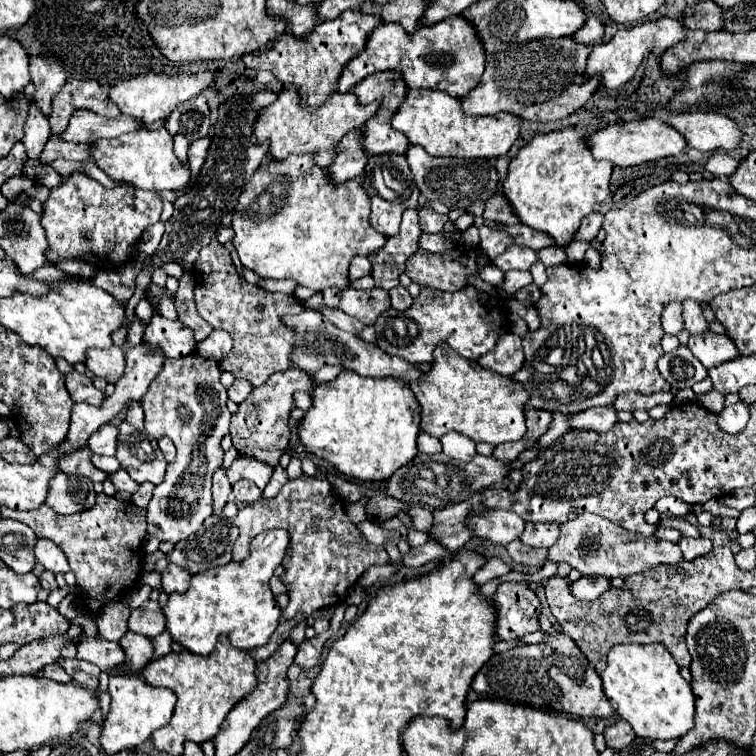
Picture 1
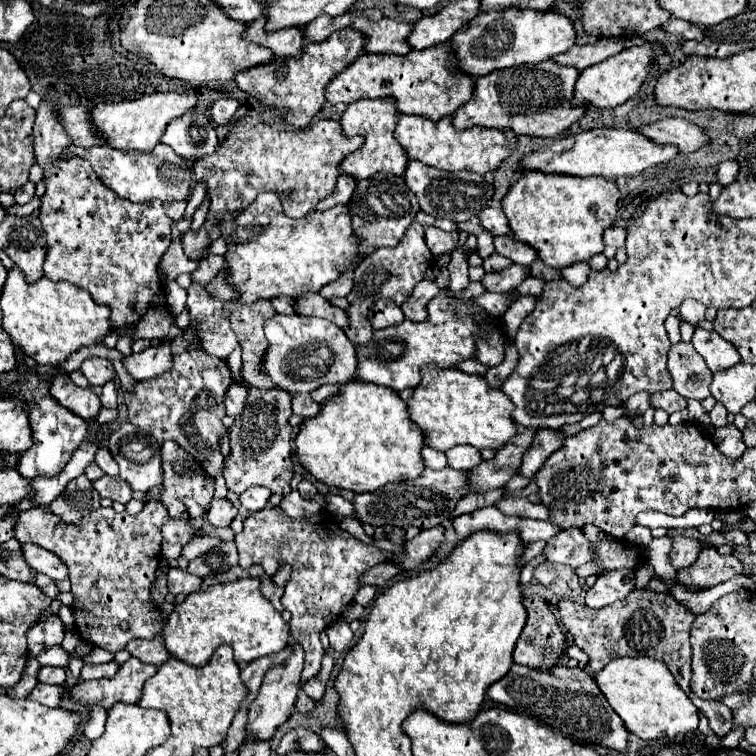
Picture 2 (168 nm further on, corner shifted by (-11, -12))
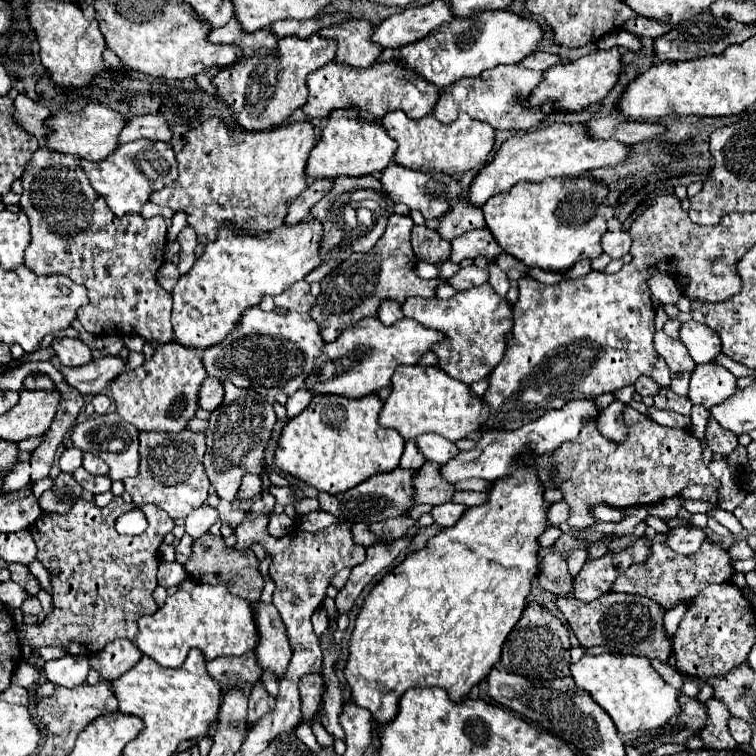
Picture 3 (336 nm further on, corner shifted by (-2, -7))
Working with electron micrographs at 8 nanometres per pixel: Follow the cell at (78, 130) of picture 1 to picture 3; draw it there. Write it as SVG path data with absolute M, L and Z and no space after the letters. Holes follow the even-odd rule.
M18 95L14 99L14 121L28 131L34 137L46 137L48 135L48 127L46 127L46 119L50 117L50 111L46 107L42 107L40 103L34 103L32 99L28 99L26 95Z

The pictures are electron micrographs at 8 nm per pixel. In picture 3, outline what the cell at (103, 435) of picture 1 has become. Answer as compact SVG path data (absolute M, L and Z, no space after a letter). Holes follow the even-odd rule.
M84 453L82 459L84 459L84 461L82 461L82 467L84 467L88 473L92 473L92 475L108 475L106 463L104 463L102 459L98 459L96 455Z

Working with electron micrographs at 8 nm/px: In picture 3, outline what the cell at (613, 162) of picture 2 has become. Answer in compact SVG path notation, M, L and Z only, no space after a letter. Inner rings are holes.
M552 123L544 129L516 133L502 143L502 147L496 151L496 157L472 179L464 199L470 205L482 207L490 197L510 191L518 181L540 183L548 177L580 177L588 169L622 163L628 157L628 151L628 145L618 141L590 139L582 123Z

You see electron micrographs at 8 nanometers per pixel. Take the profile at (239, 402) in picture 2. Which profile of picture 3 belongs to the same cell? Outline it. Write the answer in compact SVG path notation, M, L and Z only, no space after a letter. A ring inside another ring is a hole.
M208 377L206 381L202 381L202 391L198 391L198 407L206 409L206 411L214 411L224 397L224 387L218 379Z

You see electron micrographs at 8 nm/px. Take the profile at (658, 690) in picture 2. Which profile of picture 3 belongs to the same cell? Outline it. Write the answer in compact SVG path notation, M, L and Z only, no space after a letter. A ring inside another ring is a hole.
M584 655L578 663L570 665L570 675L576 683L576 687L580 687L582 691L586 691L614 721L616 729L620 733L632 733L632 731L646 731L646 729L656 729L660 725L664 725L670 717L680 713L680 705L678 705L678 691L668 685L650 665L650 661L646 657L634 657L634 655Z

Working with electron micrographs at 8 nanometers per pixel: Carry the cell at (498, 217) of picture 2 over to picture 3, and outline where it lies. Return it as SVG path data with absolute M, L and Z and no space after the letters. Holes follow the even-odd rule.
M458 199L450 205L450 211L446 211L446 215L442 215L436 231L440 237L452 241L462 233L466 233L470 229L480 229L480 227L486 227L482 209Z

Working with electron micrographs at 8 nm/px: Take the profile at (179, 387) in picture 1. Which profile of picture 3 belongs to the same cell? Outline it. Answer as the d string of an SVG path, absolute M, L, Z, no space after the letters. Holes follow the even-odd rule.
M172 341L160 345L152 359L134 371L124 371L112 381L112 399L116 413L140 431L170 431L178 433L188 427L188 421L198 409L198 389L206 379L206 369L196 351Z

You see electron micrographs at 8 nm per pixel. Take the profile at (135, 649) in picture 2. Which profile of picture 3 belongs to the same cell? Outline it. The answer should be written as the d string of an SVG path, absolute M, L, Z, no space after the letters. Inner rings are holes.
M116 639L96 655L90 655L88 659L90 659L90 667L100 673L100 679L114 681L122 673L132 669L142 659L142 653L132 641Z

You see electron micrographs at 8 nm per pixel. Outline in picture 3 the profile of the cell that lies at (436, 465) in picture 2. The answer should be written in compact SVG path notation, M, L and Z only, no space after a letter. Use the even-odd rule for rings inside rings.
M408 441L404 455L400 459L400 469L420 469L424 463L426 463L426 459L422 457L422 453L416 449L416 445L412 441Z

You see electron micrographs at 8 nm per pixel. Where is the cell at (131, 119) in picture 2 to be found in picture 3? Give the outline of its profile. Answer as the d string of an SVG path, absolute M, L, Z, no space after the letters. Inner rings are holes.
M90 103L88 107L84 107L84 111L80 115L62 111L54 117L46 119L46 123L50 127L50 135L46 135L46 143L44 143L46 149L56 151L56 153L74 153L74 155L80 155L82 159L90 159L90 161L106 159L106 155L110 155L116 149L118 133L126 125L124 117L118 111L114 111L102 103Z

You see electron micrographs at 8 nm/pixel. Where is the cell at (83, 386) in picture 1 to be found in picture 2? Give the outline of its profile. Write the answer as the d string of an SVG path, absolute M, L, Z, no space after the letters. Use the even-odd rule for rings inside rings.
M69 376L51 380L51 396L83 420L95 420L101 410L99 394L93 388L79 388Z

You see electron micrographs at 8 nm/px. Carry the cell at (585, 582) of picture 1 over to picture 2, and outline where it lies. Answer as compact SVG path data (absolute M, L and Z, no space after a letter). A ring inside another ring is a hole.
M615 570L603 572L597 576L597 582L587 590L585 604L589 608L603 608L617 600L625 600L629 592L635 590L635 572L629 570Z

